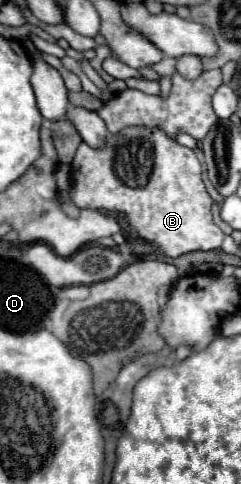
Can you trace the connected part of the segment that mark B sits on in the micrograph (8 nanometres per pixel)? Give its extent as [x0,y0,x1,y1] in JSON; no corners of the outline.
[71,128,225,256]

